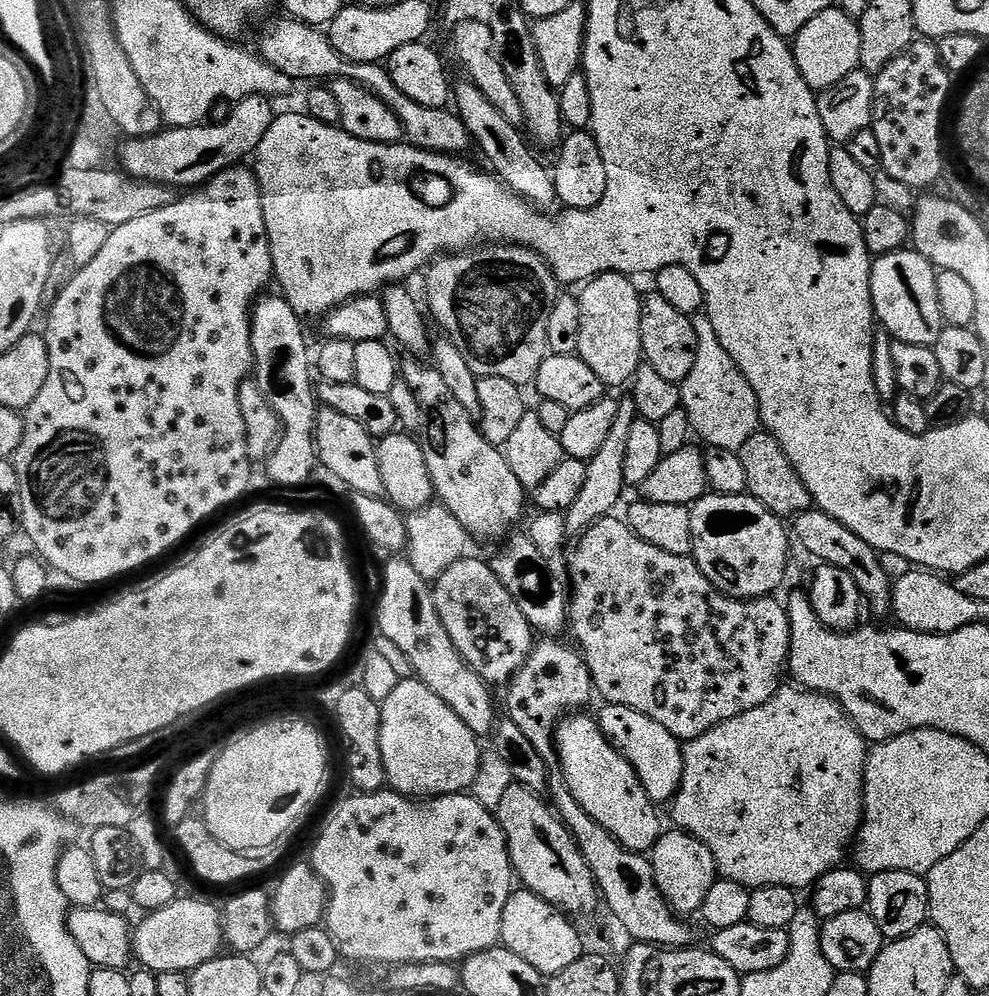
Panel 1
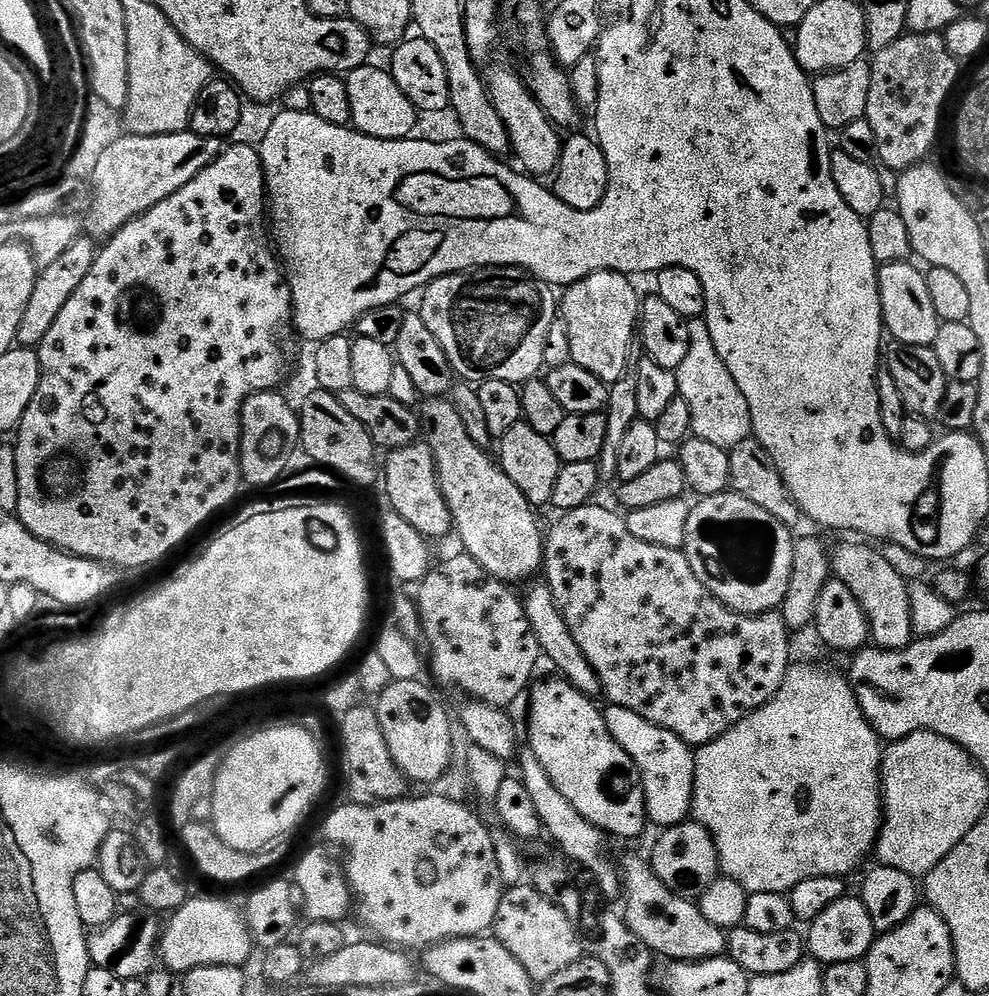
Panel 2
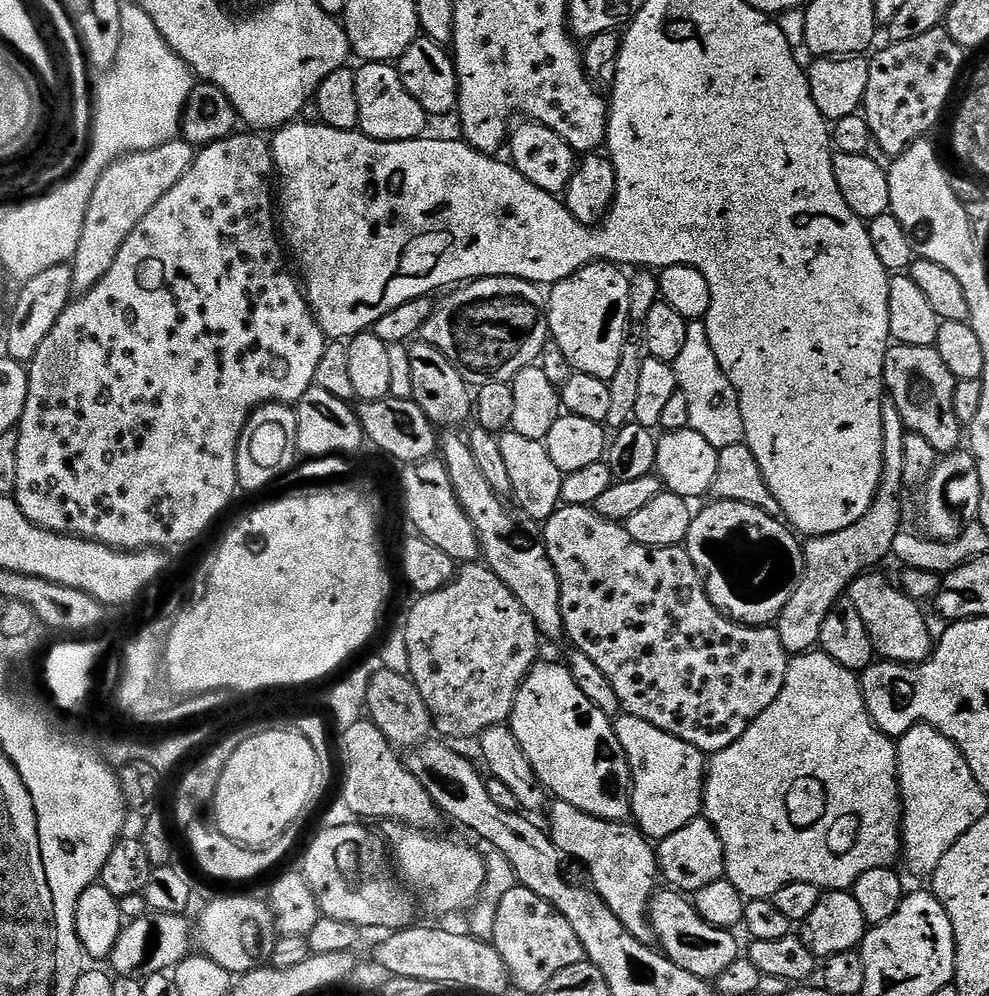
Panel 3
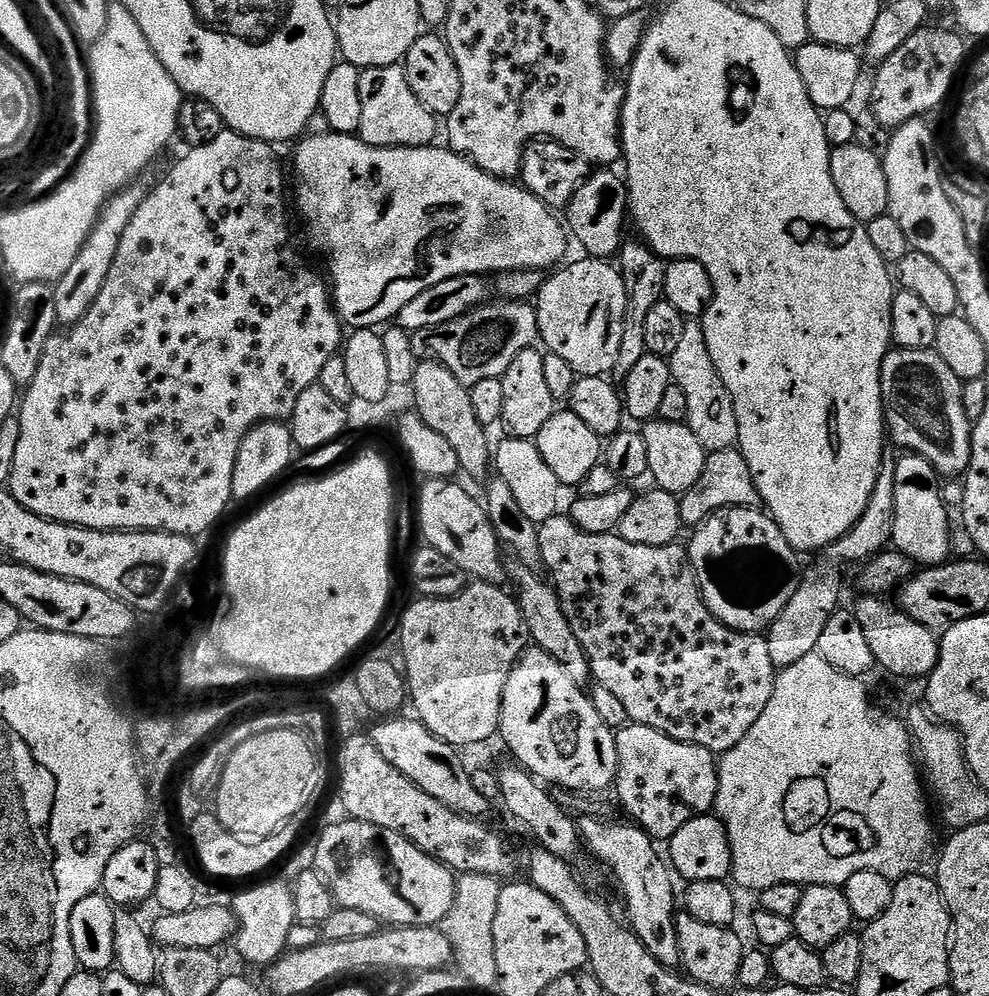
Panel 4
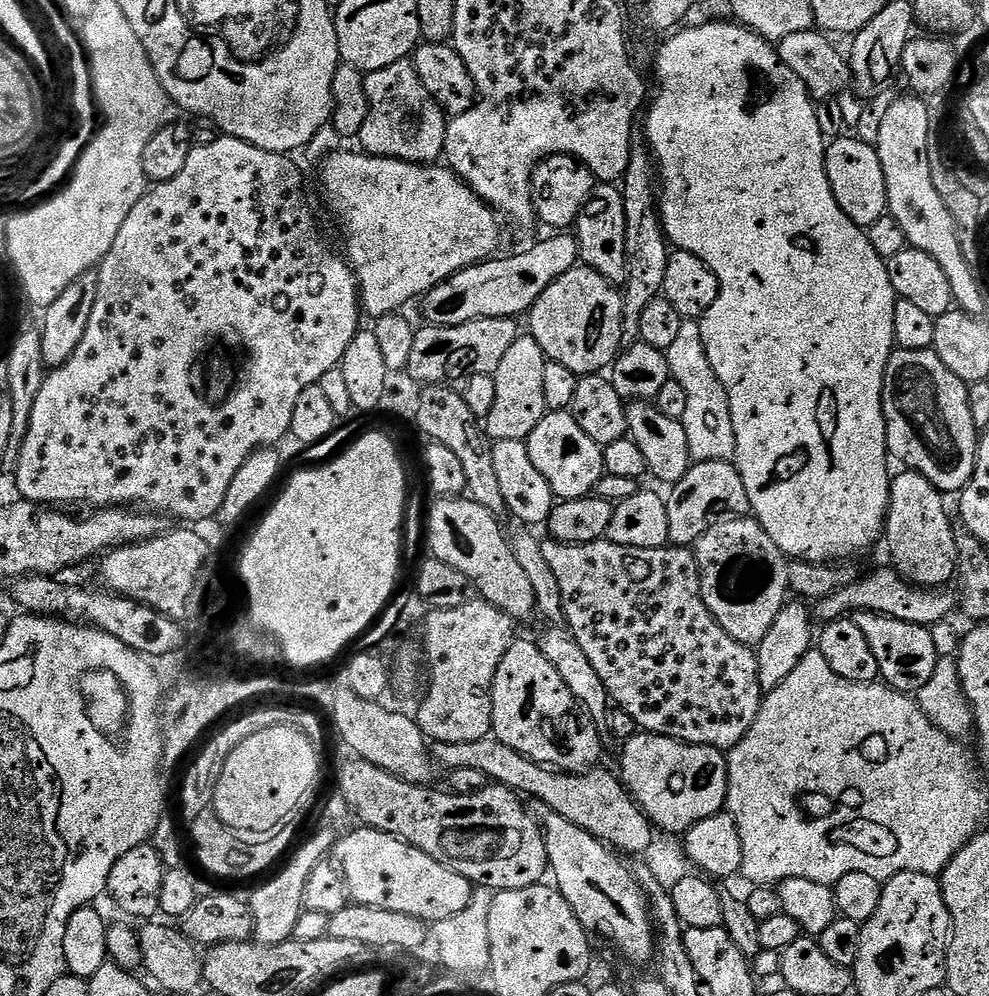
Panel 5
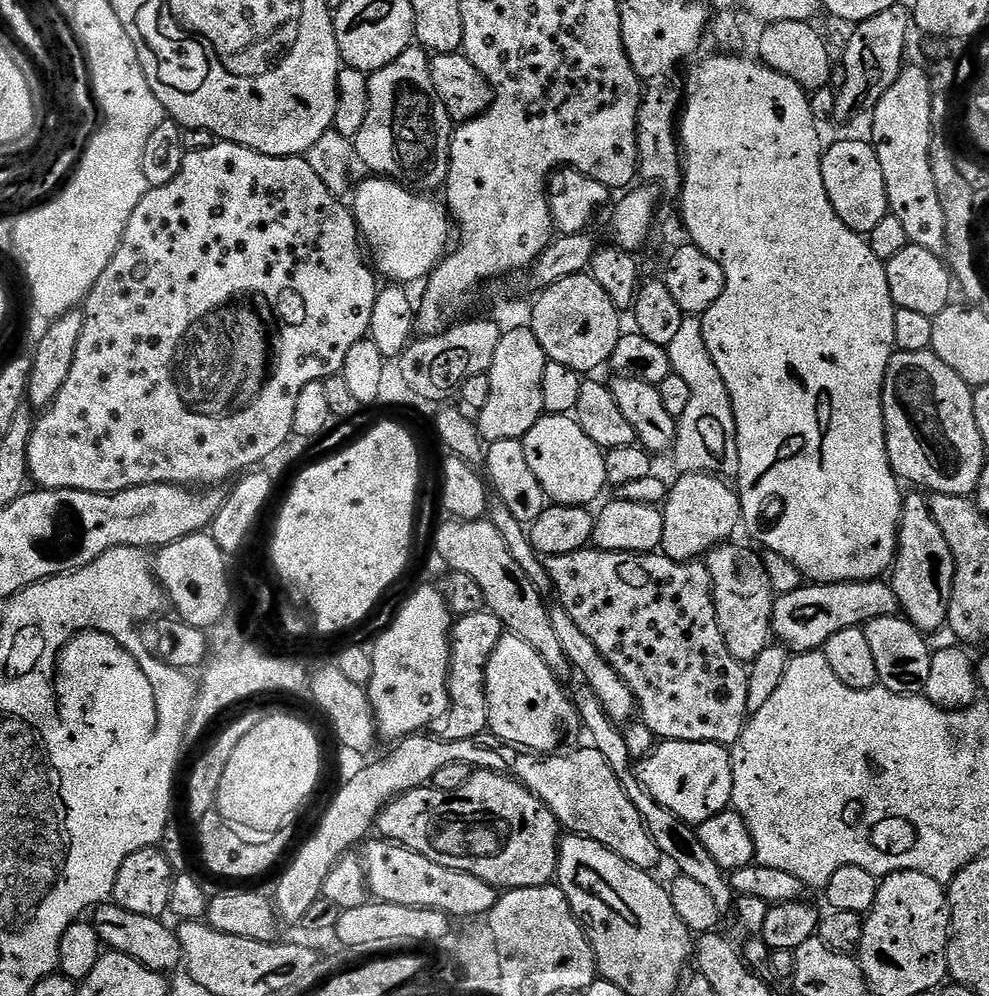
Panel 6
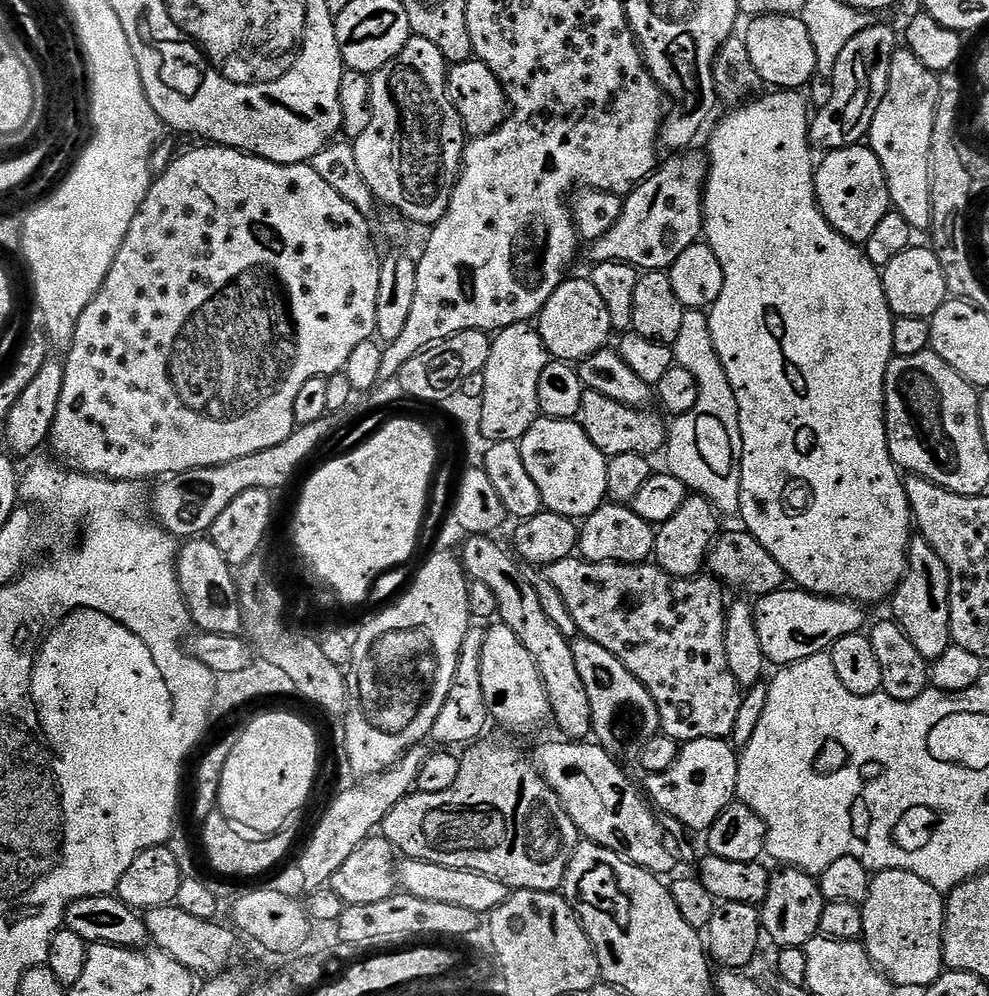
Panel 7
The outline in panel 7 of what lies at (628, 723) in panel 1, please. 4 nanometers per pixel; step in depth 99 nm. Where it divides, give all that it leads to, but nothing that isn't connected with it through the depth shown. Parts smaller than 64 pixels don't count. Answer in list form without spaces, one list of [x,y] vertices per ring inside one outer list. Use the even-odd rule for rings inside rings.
[[[727,739],[694,740],[683,745],[676,763],[668,765],[665,772],[647,777],[647,795],[663,815],[683,820],[687,828],[698,831],[709,829],[718,814],[722,814],[722,810],[729,808],[737,799],[739,765],[737,749]]]

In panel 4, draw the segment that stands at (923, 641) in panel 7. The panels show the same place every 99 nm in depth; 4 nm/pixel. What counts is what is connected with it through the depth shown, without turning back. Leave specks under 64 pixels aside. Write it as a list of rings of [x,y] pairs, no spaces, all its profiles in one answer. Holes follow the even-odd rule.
[[[913,452],[901,455],[896,462],[894,478],[894,512],[891,547],[906,554],[912,563],[924,568],[934,568],[948,563],[952,552],[952,524],[948,521],[948,508],[940,493],[940,473]]]

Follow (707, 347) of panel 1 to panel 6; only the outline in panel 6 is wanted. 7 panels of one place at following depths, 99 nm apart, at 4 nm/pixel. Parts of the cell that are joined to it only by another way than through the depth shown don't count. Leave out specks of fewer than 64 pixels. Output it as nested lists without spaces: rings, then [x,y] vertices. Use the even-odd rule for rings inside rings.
[[[685,315],[678,335],[674,342],[668,344],[667,350],[673,373],[690,386],[690,406],[686,406],[686,414],[678,418],[676,425],[674,457],[679,471],[708,472],[721,478],[735,477],[740,459],[732,399],[726,390],[726,382],[722,382],[722,374],[718,374],[718,366],[714,366],[714,358],[710,358],[710,350],[706,350],[700,320]]]

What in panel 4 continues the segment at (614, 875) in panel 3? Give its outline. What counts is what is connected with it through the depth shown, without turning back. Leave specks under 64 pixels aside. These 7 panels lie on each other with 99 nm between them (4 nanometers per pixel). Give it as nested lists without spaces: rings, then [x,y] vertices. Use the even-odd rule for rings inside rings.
[[[596,816],[579,817],[580,839],[586,852],[588,848],[589,854],[598,863],[605,864],[612,871],[612,876],[620,887],[620,896],[624,899],[624,908],[628,911],[626,923],[642,942],[642,946],[646,946],[650,958],[654,958],[665,968],[679,969],[681,963],[676,925],[678,888],[676,892],[675,886],[672,885],[673,873],[661,851],[659,854],[656,850],[657,841],[635,823],[627,823],[599,820]]]

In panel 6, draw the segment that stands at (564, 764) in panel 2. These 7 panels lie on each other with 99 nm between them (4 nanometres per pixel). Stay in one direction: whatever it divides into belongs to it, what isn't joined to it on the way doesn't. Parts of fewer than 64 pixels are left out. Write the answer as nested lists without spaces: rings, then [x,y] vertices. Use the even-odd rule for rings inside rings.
[[[505,634],[503,638],[498,642],[498,646],[494,646],[494,654],[490,654],[490,662],[486,666],[486,698],[488,699],[488,728],[495,736],[502,738],[506,742],[511,744],[517,744],[519,748],[526,748],[533,754],[556,754],[565,747],[564,743],[568,740],[568,735],[571,734],[575,728],[581,727],[580,716],[576,712],[576,705],[573,697],[564,693],[561,677],[552,673],[552,668],[546,666],[546,662],[538,654],[538,650],[534,650],[534,646],[530,646],[527,642],[521,638],[521,636],[513,636],[511,634]]]

